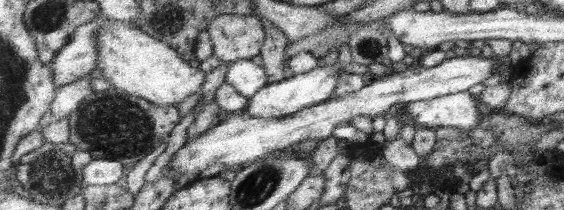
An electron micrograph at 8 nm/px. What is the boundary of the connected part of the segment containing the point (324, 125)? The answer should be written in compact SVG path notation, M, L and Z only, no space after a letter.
M465 55L447 59L434 68L424 68L422 64L408 66L399 73L392 73L368 83L362 90L344 96L334 96L322 104L305 108L296 114L282 118L256 118L248 112L231 114L223 122L193 139L187 139L171 157L164 171L173 175L188 176L206 170L212 164L222 164L231 169L234 166L246 167L263 159L269 153L287 149L300 141L310 139L326 140L332 136L334 128L341 122L350 124L352 118L366 115L374 118L390 111L396 104L432 100L460 92L468 92L472 86L484 82L497 72L498 58Z

